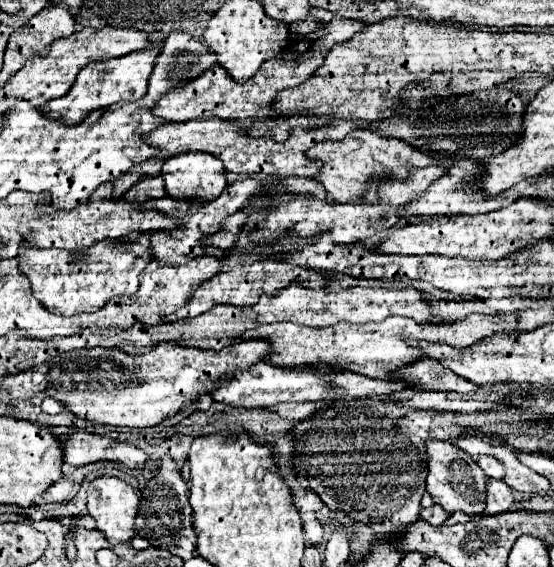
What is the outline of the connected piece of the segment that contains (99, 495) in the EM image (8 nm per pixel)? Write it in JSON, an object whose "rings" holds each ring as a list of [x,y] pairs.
{"rings":[[[102,475],[92,479],[88,485],[88,513],[94,517],[96,529],[102,531],[104,537],[114,545],[126,543],[136,535],[136,527],[132,521],[138,513],[138,501],[140,497],[138,493],[134,493],[134,487],[130,483],[124,483],[120,477]]]}

